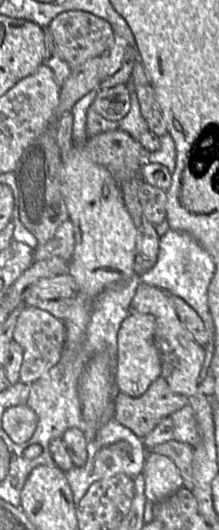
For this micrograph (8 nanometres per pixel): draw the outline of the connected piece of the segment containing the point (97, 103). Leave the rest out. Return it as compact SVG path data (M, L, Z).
M125 84L97 89L92 104L95 110L106 119L119 122L131 108L131 95L131 87Z

